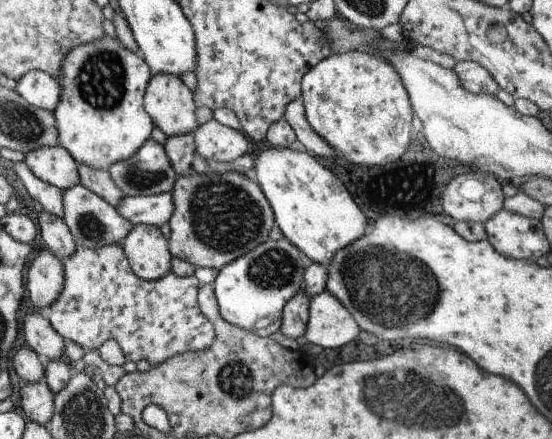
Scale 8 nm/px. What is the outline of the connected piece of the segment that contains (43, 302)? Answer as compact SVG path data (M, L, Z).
M37 250L28 271L28 290L31 301L46 313L63 289L64 267L51 250Z

